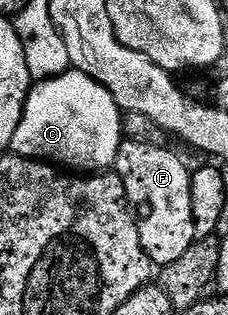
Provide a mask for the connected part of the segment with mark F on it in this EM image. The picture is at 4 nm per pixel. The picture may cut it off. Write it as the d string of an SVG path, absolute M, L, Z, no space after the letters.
M124 140L115 150L114 172L125 183L127 203L139 223L141 247L152 266L177 263L196 241L191 198L192 170L170 148L149 147L149 143Z

